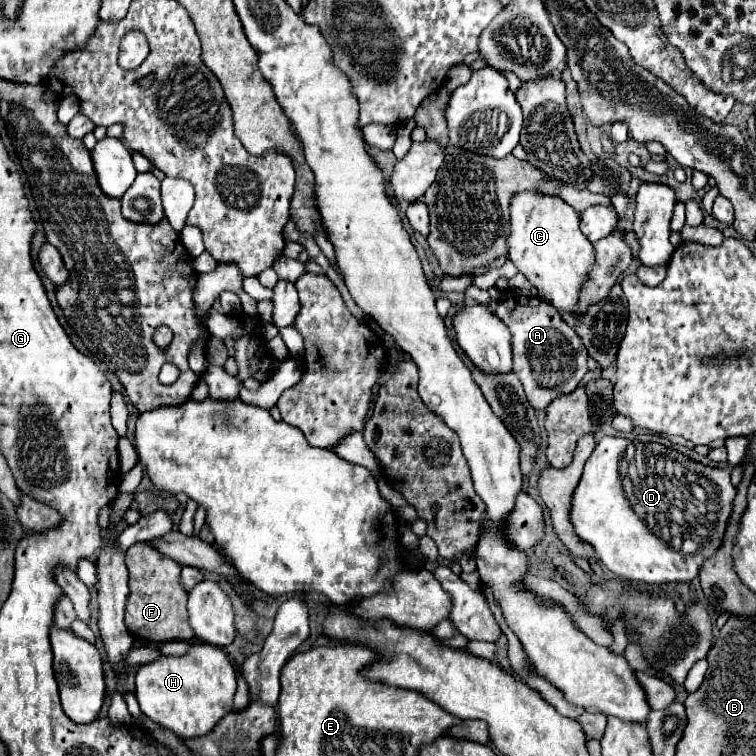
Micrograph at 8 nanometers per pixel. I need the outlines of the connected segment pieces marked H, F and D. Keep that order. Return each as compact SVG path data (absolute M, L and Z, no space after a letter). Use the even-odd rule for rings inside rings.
M193 643L189 653L181 657L161 657L141 665L135 683L141 711L151 721L171 729L177 737L191 739L207 735L223 715L233 711L237 673L223 649L207 643Z
M135 543L127 551L129 569L129 599L125 609L125 625L129 633L149 641L189 641L193 639L193 629L187 621L187 591L181 587L181 565L167 559L149 543Z
M603 437L597 441L595 451L591 453L591 457L585 463L583 475L571 495L571 511L569 511L569 519L573 523L573 529L577 533L577 537L589 545L593 545L597 559L617 577L625 579L625 581L633 581L633 583L671 583L671 581L679 581L679 583L689 583L693 577L697 577L699 567L703 565L703 559L715 555L715 551L719 549L721 541L723 541L723 533L727 527L727 519L731 515L731 507L733 507L733 497L735 497L735 487L729 481L729 469L715 469L715 467L707 467L701 465L699 461L689 459L683 453L677 453L665 445L659 443L645 443L645 441L631 441L625 437ZM671 525L679 525L679 537L671 533Z

